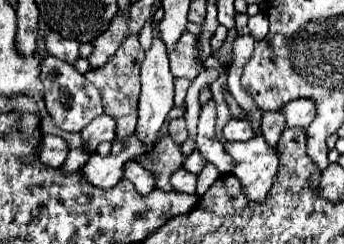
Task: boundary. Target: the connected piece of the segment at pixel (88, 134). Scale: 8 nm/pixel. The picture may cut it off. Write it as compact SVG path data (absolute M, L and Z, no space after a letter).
M102 115L102 117L96 117L90 125L86 125L82 131L80 131L80 137L84 141L84 149L92 155L96 153L96 147L102 143L102 141L114 141L114 119L108 117L108 115Z

